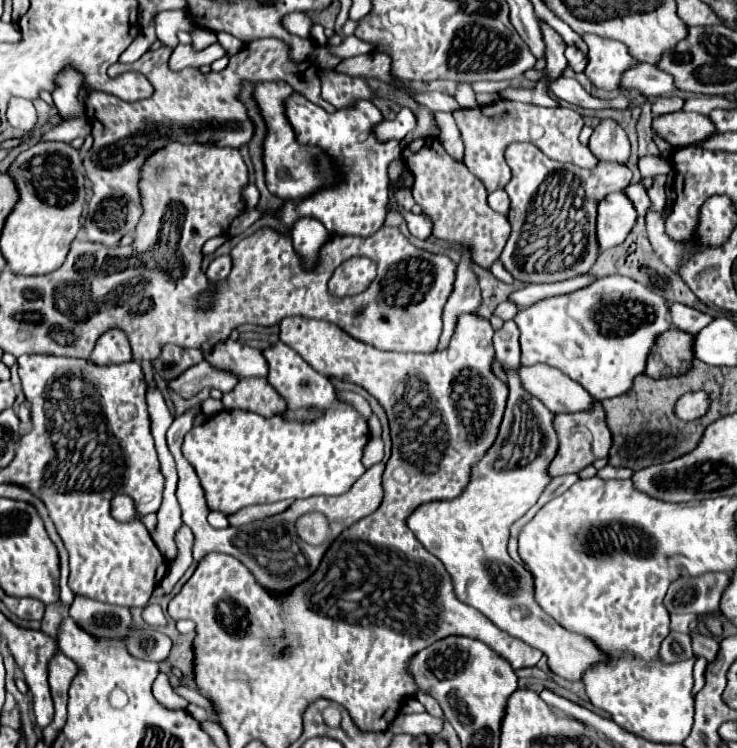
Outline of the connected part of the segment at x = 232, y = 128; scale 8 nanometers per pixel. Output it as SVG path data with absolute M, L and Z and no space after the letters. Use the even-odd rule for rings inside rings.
M256 39L246 43L236 55L230 57L226 69L220 73L200 73L198 69L168 69L170 47L144 53L136 63L114 63L108 73L144 73L152 83L154 93L140 101L120 101L116 95L104 91L92 91L86 99L86 119L92 125L94 145L84 157L86 177L92 181L90 217L84 221L84 229L94 243L116 245L126 231L132 231L142 215L138 193L138 169L144 159L174 139L184 143L216 143L228 147L240 147L250 141L254 125L248 121L244 105L236 99L240 81L286 81L296 91L306 95L312 103L324 103L324 111L332 113L334 107L320 97L320 81L316 67L310 61L292 63L288 59L288 47L280 39Z

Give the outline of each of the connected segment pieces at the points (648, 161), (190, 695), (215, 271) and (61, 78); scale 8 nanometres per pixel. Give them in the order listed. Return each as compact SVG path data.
M640 157L638 167L640 167L642 179L658 177L658 175L668 175L670 169L672 169L672 165L666 159L662 159L662 157Z
M180 685L179 687L175 688L175 691L178 695L185 698L189 703L197 704L209 711L215 710L211 701L201 695L197 689L190 689L184 685Z
M222 255L222 257L216 257L208 271L206 271L206 277L210 283L218 283L222 279L226 279L230 275L230 267L232 267L232 261L230 261L230 255Z
M68 65L56 75L56 87L52 89L52 99L62 119L84 117L84 109L78 103L80 83L84 83L84 75L76 67Z

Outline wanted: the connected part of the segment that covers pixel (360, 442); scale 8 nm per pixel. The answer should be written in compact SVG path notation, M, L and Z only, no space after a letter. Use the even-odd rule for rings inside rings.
M278 341L276 345L264 351L264 357L270 365L268 381L276 389L276 393L284 397L286 409L288 411L318 409L320 417L310 423L302 423L302 421L288 419L284 413L278 413L272 419L262 419L256 413L234 409L234 411L220 411L212 415L204 425L192 427L186 433L184 443L182 443L182 453L192 463L192 467L196 469L200 477L208 507L224 515L232 515L240 511L242 507L258 505L258 503L302 499L302 497L312 497L312 495L342 495L366 471L366 467L362 465L362 455L370 439L368 421L350 403L344 403L342 399L338 399L336 389L330 383L330 379L314 371L288 345Z

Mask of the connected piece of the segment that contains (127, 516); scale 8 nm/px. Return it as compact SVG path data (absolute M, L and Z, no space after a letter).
M120 493L111 501L112 516L118 521L130 521L136 517L134 502L128 495Z

